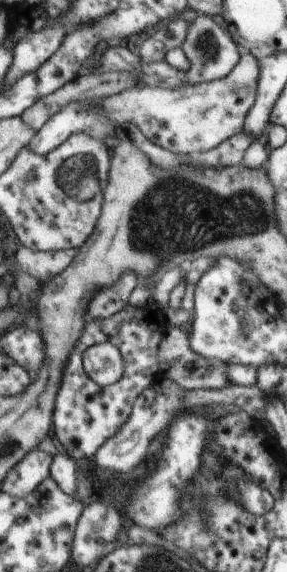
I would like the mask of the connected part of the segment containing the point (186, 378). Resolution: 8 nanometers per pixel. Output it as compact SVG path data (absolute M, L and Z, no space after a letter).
M170 326L160 343L161 376L176 381L186 390L198 390L207 388L221 389L231 384L226 372L226 363L221 360L209 359L194 352L190 346L190 338L185 335L183 326Z

